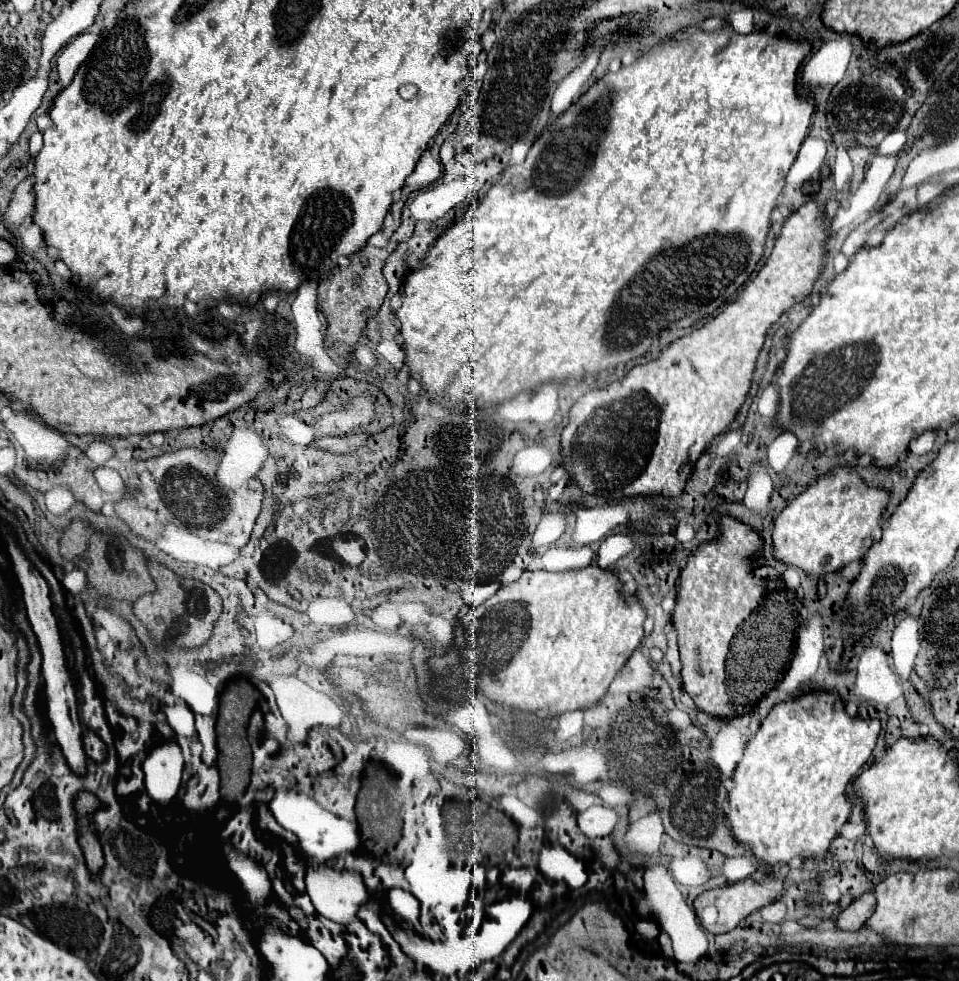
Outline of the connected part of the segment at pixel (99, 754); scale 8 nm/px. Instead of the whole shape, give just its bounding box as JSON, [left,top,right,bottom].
[83,728,107,762]

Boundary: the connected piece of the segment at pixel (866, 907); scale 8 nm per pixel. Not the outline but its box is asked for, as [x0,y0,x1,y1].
[837,892,877,930]

